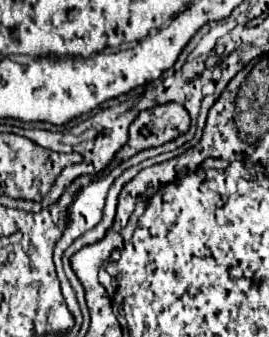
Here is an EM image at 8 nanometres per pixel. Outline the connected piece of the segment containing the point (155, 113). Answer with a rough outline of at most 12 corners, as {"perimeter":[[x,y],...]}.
{"perimeter":[[168,102],[142,110],[130,130],[156,130],[156,146],[184,134],[190,116]]}

